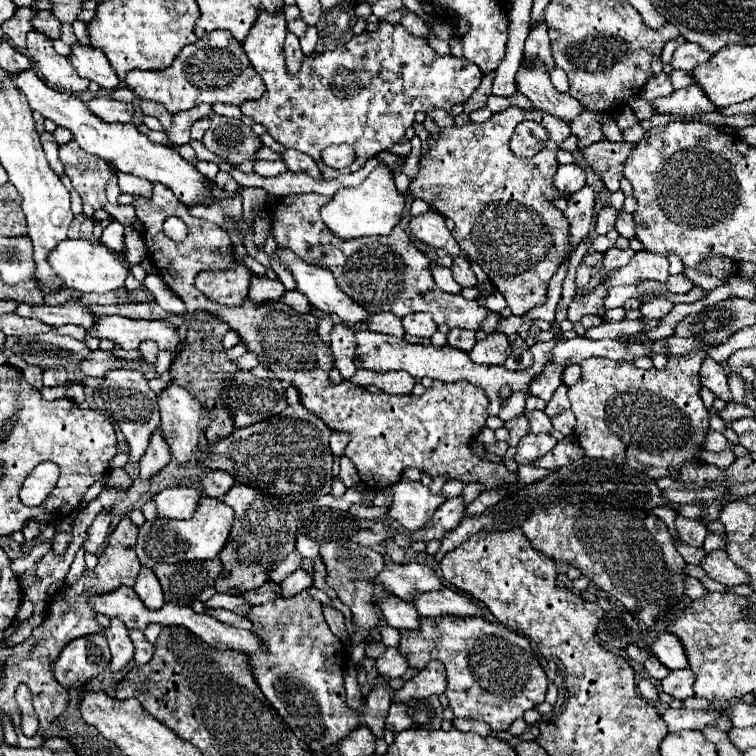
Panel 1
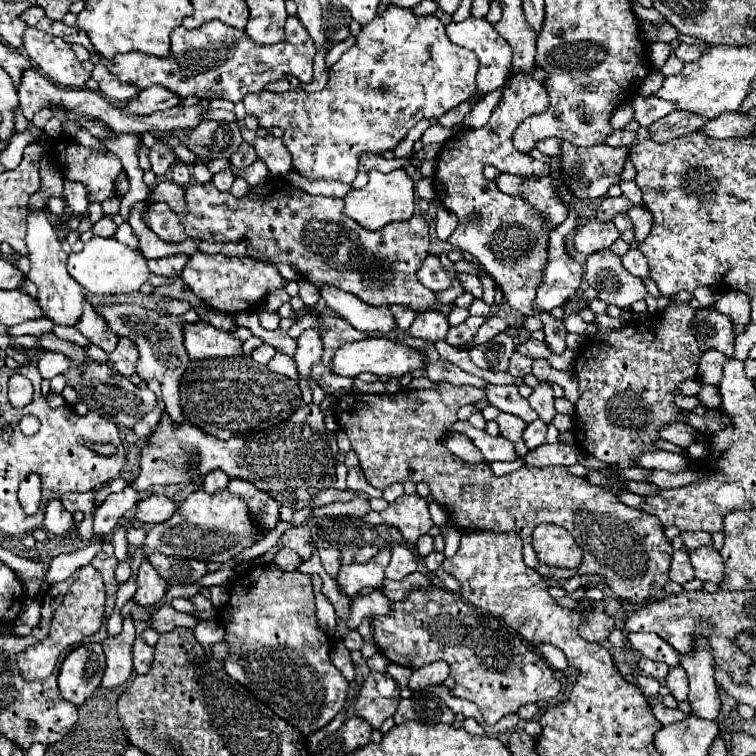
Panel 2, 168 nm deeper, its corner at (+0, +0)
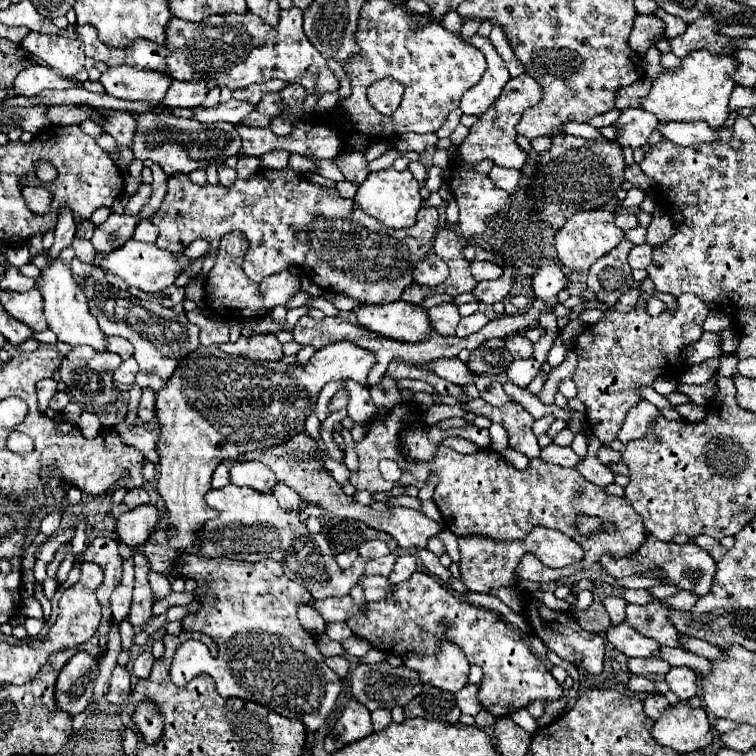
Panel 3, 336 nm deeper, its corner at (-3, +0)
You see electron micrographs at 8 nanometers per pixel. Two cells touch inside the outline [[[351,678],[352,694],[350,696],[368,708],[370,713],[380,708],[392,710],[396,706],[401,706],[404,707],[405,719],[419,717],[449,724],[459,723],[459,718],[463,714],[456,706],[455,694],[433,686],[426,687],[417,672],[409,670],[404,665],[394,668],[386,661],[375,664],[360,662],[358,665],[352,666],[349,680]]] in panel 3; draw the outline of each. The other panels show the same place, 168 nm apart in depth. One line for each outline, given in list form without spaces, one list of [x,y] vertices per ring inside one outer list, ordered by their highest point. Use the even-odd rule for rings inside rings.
[[[386,661],[375,664],[360,662],[358,665],[352,666],[349,680],[351,678],[352,694],[350,696],[364,705],[365,708],[368,708],[370,713],[380,708],[392,710],[396,706],[403,707],[426,688],[426,685],[418,677],[417,672],[409,670],[404,665],[394,668],[394,666],[390,666]]]
[[[427,686],[421,694],[403,706],[404,717],[405,719],[419,717],[449,724],[459,723],[463,713],[456,706],[454,696],[455,694],[447,690]]]

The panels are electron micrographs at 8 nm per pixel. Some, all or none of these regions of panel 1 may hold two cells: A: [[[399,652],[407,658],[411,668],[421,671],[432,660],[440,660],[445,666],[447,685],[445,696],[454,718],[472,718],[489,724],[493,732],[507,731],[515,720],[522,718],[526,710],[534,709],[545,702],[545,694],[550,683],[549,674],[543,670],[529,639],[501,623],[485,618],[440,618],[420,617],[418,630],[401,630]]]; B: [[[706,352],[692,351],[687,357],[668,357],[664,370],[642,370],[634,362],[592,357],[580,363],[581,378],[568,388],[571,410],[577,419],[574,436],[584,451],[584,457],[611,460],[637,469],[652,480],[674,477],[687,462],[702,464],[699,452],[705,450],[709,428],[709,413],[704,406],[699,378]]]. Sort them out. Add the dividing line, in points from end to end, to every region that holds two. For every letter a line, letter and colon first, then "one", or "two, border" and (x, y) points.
A: one
B: one

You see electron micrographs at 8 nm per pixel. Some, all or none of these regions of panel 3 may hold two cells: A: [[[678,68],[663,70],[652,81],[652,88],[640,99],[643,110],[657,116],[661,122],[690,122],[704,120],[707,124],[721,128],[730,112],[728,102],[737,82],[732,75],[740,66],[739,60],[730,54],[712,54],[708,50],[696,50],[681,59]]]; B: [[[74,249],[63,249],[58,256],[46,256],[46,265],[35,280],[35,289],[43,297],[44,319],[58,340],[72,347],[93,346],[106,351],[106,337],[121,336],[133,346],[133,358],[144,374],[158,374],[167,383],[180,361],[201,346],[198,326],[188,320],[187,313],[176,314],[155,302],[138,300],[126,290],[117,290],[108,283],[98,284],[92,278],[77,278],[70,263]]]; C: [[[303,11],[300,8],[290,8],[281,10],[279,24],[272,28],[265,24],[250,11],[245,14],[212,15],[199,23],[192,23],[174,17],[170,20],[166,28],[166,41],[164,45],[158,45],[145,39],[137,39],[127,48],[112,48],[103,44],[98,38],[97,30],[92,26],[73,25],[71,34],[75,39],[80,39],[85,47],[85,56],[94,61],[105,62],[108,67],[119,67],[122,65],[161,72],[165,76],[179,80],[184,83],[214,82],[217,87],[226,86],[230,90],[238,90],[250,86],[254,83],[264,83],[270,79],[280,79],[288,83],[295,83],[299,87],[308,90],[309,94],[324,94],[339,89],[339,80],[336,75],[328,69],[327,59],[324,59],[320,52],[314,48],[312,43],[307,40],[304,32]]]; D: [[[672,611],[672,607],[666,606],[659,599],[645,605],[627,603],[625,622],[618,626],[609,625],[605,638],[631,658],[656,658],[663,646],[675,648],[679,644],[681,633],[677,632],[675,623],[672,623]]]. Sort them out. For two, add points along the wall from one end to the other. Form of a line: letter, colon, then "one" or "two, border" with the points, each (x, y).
A: one
B: two, border (80, 279), (79, 282), (86, 298), (87, 307), (95, 318), (99, 329), (106, 336)
C: one
D: two, border (625, 621), (630, 627), (646, 636), (654, 638), (662, 646)

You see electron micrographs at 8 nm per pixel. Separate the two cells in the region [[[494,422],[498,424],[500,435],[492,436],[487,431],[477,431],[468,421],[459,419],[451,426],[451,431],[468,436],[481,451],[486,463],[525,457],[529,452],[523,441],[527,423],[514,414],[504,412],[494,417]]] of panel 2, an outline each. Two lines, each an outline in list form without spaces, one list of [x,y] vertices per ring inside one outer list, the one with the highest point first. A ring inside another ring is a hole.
[[[500,412],[494,417],[494,422],[498,424],[500,435],[513,444],[517,457],[525,457],[529,448],[523,441],[523,434],[527,423],[514,414]]]
[[[457,420],[451,426],[451,431],[468,436],[484,456],[486,463],[495,461],[513,461],[518,458],[510,441],[501,435],[492,436],[487,431],[477,431],[468,421]]]

